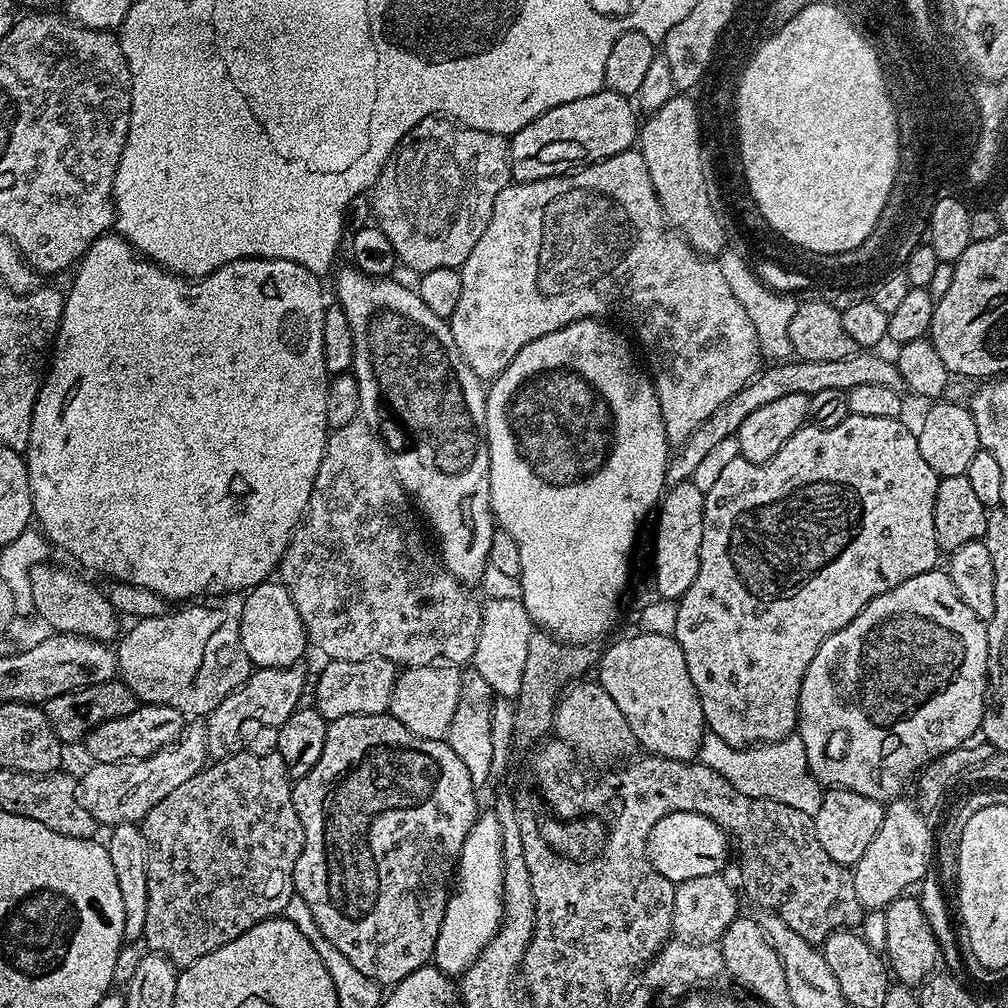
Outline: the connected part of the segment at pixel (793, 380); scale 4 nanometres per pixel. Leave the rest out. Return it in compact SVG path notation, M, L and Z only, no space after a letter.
M858 350L850 354L850 358L837 358L835 362L810 362L799 358L789 359L787 362L769 363L763 370L757 372L755 379L742 390L730 398L718 408L702 426L687 439L687 442L679 447L679 452L669 459L665 483L673 486L681 484L692 478L699 463L702 462L710 450L714 449L722 441L731 439L735 432L741 428L742 422L758 410L761 406L767 406L775 402L777 398L786 398L786 394L806 394L813 396L822 390L842 390L848 392L854 386L890 386L890 390L903 393L905 391L902 378L898 374L895 363L884 356L875 356L872 350Z

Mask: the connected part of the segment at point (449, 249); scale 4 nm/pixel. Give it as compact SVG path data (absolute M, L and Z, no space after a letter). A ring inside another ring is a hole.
M427 116L422 122L418 122L418 126L414 126L400 139L399 146L393 150L387 162L384 163L384 169L381 170L380 177L376 179L376 183L371 189L370 199L374 224L390 240L390 245L393 246L395 252L395 259L401 265L404 263L406 267L413 268L416 274L443 268L460 269L464 265L466 258L470 258L470 250L474 250L474 246L478 246L478 238L482 238L482 230L486 230L486 226L490 222L490 214L494 210L494 198L498 198L498 194L502 194L504 187L512 180L512 171L508 161L508 145L509 141L498 134L465 128L447 118L438 116Z

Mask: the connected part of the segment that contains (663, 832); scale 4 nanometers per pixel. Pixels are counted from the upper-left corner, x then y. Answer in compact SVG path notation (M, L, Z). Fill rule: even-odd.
M697 812L666 814L662 822L654 822L648 839L648 857L662 878L681 884L690 878L715 876L723 873L724 863L730 856L730 837L710 818Z

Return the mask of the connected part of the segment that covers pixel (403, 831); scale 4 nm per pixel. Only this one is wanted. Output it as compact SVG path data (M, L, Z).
M390 714L378 716L347 716L331 721L326 730L326 746L322 746L322 755L314 762L314 770L292 785L294 810L298 810L298 818L304 831L302 854L298 854L298 862L294 866L292 887L295 895L302 897L306 906L310 906L312 921L318 930L346 959L353 964L366 978L381 986L395 986L402 982L414 970L424 967L436 955L438 930L442 930L442 918L448 905L450 881L458 868L462 842L466 842L466 834L478 819L476 812L476 796L478 789L470 782L470 774L466 774L466 766L454 750L444 740L427 740L418 738L402 722L395 720Z

